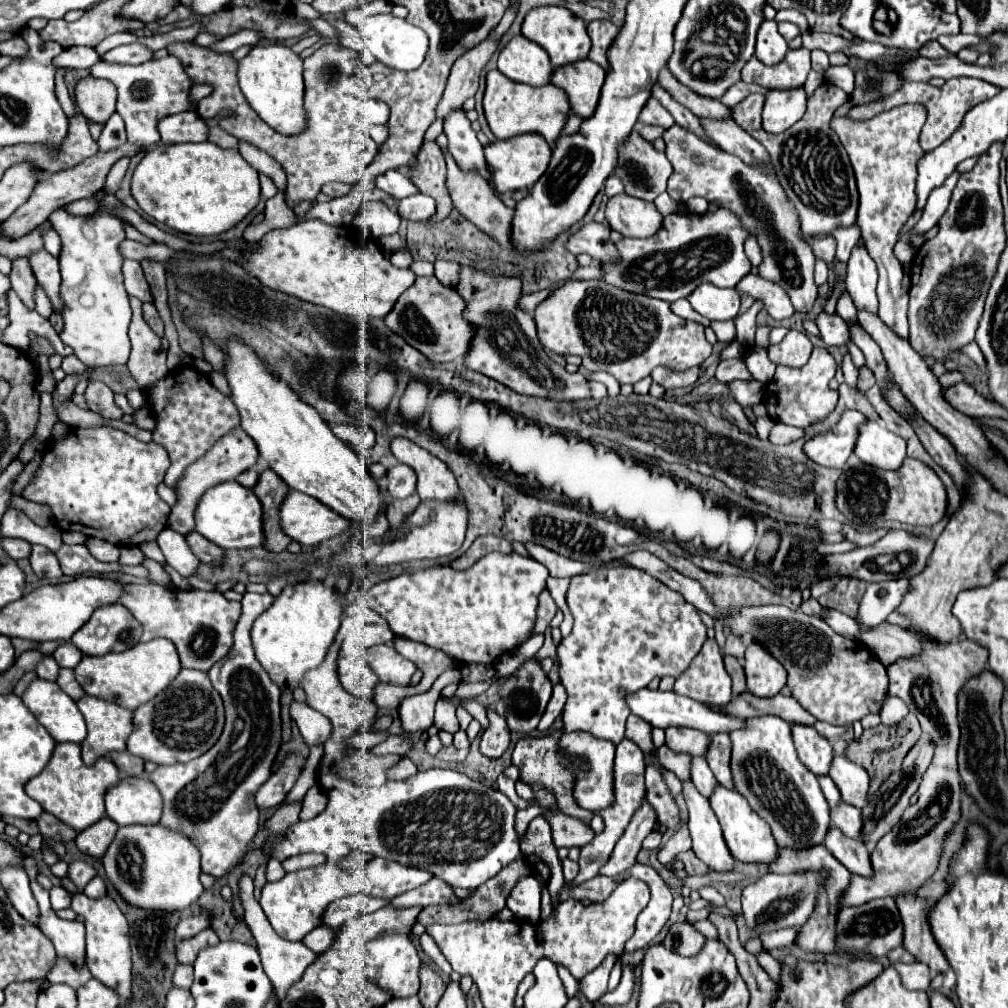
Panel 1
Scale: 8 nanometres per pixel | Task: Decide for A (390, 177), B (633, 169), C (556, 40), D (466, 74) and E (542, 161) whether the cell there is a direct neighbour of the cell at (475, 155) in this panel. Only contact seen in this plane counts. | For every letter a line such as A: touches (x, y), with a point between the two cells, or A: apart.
A: apart
B: apart
C: apart
D: touches (453, 111)
E: touches (489, 168)

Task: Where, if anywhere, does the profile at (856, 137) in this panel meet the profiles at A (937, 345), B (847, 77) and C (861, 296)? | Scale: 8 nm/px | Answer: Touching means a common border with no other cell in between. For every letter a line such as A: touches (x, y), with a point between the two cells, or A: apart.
A: touches (906, 315)
B: apart
C: touches (877, 278)

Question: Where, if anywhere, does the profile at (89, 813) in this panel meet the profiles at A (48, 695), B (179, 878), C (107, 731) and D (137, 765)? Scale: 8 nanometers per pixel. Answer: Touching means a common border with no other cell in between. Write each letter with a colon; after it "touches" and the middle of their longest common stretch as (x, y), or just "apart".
A: touches (68, 741)
B: apart
C: touches (83, 760)
D: touches (114, 764)

